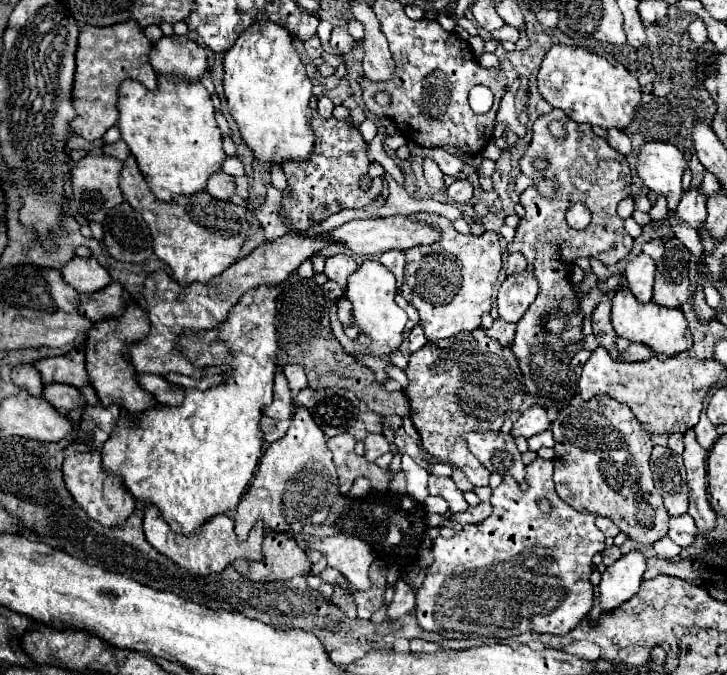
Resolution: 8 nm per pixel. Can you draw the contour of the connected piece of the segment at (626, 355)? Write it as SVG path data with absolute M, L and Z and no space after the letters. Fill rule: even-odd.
M638 342L636 344L630 344L620 356L618 356L618 360L620 362L640 362L640 360L648 360L648 358L652 358L654 354L648 350L648 346L640 346Z

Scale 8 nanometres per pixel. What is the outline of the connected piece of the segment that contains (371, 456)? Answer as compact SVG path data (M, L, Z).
M368 434L364 438L364 458L374 462L376 458L380 458L382 454L386 454L390 450L388 440L382 434Z

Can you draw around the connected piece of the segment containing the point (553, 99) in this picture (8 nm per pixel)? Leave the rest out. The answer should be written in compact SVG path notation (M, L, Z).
M558 44L544 56L536 84L538 92L552 108L564 110L574 122L600 126L606 130L628 130L642 96L638 80L620 62L610 62L586 48Z

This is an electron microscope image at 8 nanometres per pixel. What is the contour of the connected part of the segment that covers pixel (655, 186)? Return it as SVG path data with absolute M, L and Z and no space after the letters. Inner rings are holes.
M648 142L640 146L636 172L642 184L654 192L662 194L668 202L668 214L676 214L682 190L682 172L688 166L682 152L666 142Z

